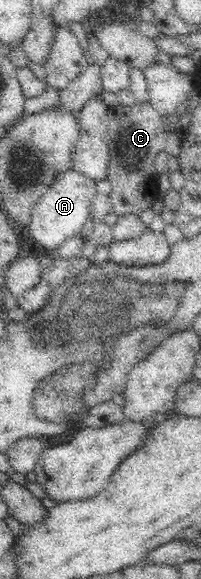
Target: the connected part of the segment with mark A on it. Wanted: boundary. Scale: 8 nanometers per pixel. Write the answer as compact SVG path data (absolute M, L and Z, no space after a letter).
M73 167L56 174L56 180L36 202L26 232L36 239L36 243L51 250L55 250L65 239L82 235L82 227L90 214L90 205L97 196L96 182L74 171Z

